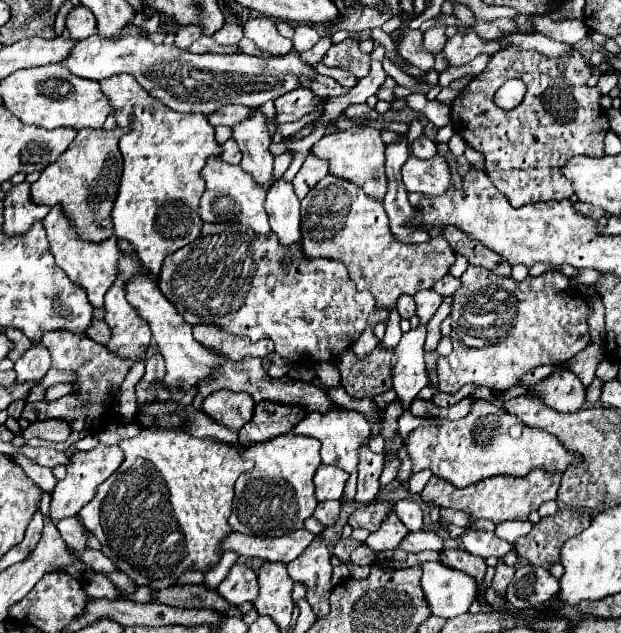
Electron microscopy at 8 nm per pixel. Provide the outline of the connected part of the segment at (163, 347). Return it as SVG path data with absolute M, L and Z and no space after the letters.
M140 275L140 277L134 277L128 281L126 291L128 291L130 305L138 311L140 317L144 317L144 321L148 321L154 343L158 347L158 353L164 357L166 375L164 375L162 383L166 389L190 391L190 389L198 387L198 383L204 377L208 377L208 373L212 373L212 369L216 369L216 365L222 365L224 357L220 357L220 353L212 353L210 349L204 349L204 345L200 345L192 337L190 325L180 317L180 313L176 313L176 309L172 309L172 303L160 293L156 283L152 283L148 277Z

